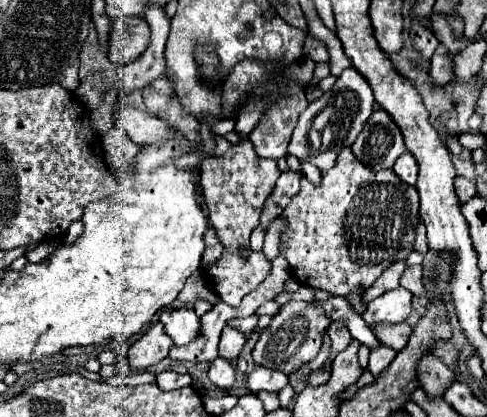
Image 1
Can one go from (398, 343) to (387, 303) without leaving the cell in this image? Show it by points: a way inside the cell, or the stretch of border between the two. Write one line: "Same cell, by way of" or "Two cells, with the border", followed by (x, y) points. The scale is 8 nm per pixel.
Two cells, with the border (372, 328), (374, 324), (380, 324), (382, 322), (389, 322), (394, 324), (406, 322)

